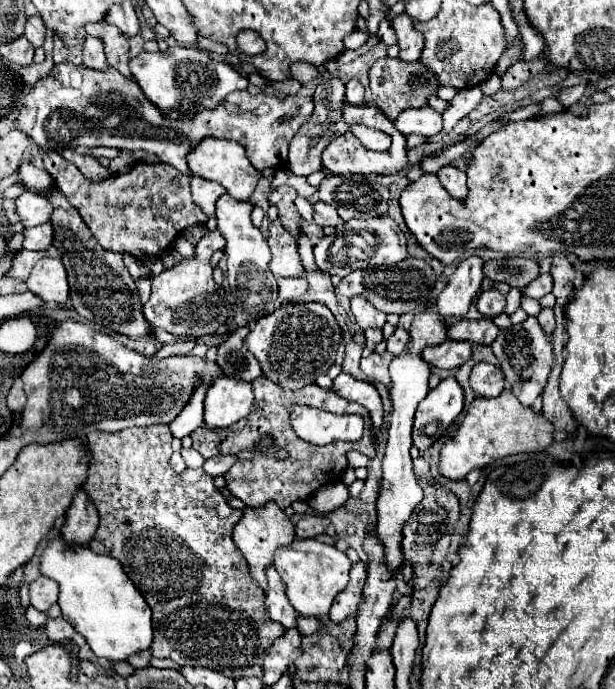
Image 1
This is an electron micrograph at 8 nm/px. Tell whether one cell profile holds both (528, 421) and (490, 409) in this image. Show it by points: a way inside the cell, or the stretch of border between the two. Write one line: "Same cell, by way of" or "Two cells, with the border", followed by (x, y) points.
Same cell, by way of (509, 413)

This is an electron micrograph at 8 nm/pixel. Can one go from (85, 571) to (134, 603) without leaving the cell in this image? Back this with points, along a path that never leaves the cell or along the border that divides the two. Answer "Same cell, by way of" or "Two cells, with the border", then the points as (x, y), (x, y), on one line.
Same cell, by way of (109, 586)

